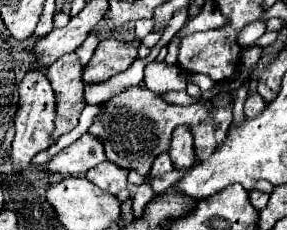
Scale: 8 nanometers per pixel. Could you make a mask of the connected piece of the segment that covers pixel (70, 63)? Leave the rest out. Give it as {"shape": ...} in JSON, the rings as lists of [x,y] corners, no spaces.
{"shape":[[[65,54],[47,68],[47,78],[55,90],[55,132],[53,140],[61,134],[71,132],[83,112],[85,94],[83,94],[83,66],[77,54]]]}

